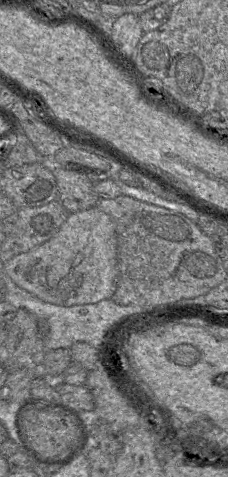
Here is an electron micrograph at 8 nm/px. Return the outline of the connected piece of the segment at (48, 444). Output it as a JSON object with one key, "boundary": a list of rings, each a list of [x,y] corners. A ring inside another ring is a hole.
{"boundary":[[[30,406],[22,413],[20,425],[27,442],[42,458],[67,459],[86,441],[79,423],[58,409]]]}

